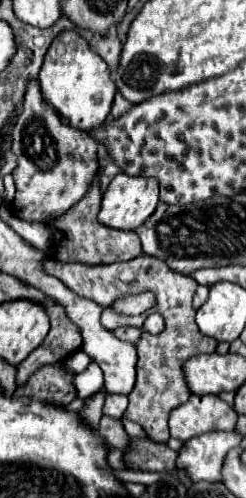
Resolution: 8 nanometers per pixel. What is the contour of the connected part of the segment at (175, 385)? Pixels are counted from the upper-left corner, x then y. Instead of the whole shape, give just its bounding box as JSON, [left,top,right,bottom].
[44,255,216,443]

